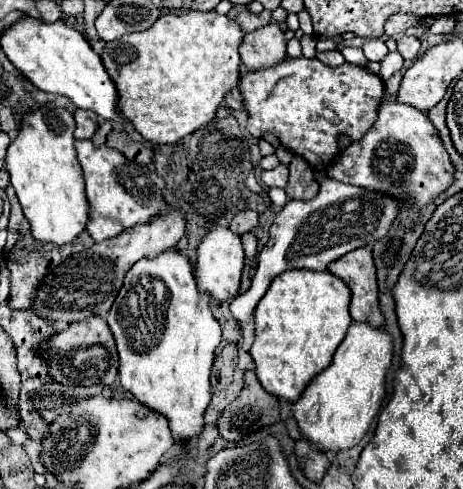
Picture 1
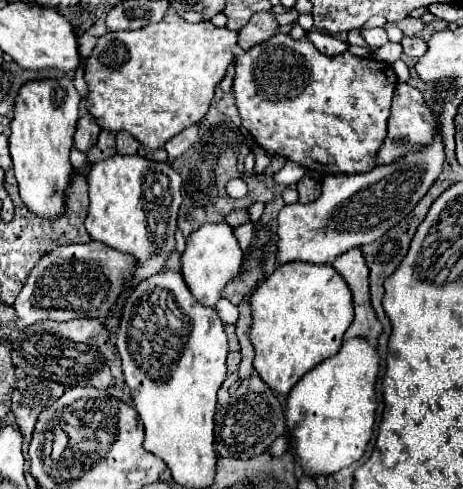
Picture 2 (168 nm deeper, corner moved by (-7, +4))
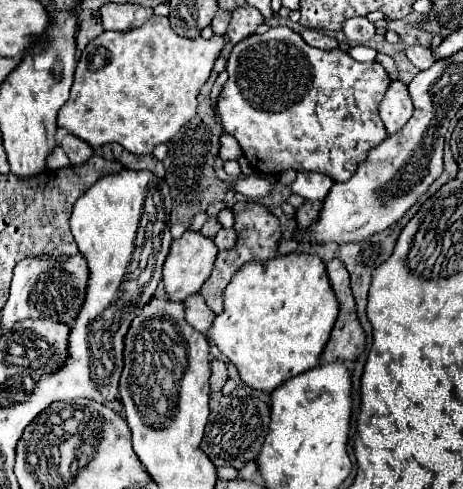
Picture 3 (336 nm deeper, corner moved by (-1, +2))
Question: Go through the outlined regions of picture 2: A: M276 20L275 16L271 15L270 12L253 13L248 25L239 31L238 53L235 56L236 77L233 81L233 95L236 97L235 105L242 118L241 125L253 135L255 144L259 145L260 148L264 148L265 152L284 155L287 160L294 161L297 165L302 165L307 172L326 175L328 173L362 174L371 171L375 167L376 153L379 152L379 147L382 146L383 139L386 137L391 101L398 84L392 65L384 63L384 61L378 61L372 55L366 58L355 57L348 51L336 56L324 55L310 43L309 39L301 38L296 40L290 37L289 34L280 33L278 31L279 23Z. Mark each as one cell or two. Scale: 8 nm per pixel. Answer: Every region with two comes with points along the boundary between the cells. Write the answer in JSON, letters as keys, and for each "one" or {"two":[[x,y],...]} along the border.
{"A":{"two":[[279,32],[268,40],[264,40],[246,50],[238,51]]}}

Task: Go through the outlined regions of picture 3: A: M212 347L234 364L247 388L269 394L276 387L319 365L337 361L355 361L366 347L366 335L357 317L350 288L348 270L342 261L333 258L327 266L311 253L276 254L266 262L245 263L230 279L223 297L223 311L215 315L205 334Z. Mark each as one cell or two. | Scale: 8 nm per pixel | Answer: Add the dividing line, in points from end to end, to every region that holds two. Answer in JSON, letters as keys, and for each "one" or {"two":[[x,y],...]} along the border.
{"A":{"two":[[326,266],[325,271],[329,286],[337,303],[337,315],[319,355],[319,363]]}}

